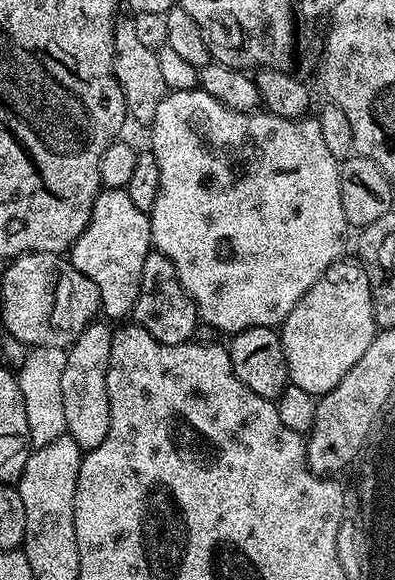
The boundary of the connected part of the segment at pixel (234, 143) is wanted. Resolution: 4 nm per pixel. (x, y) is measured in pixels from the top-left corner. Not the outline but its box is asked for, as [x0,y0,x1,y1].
[148,89,348,337]

